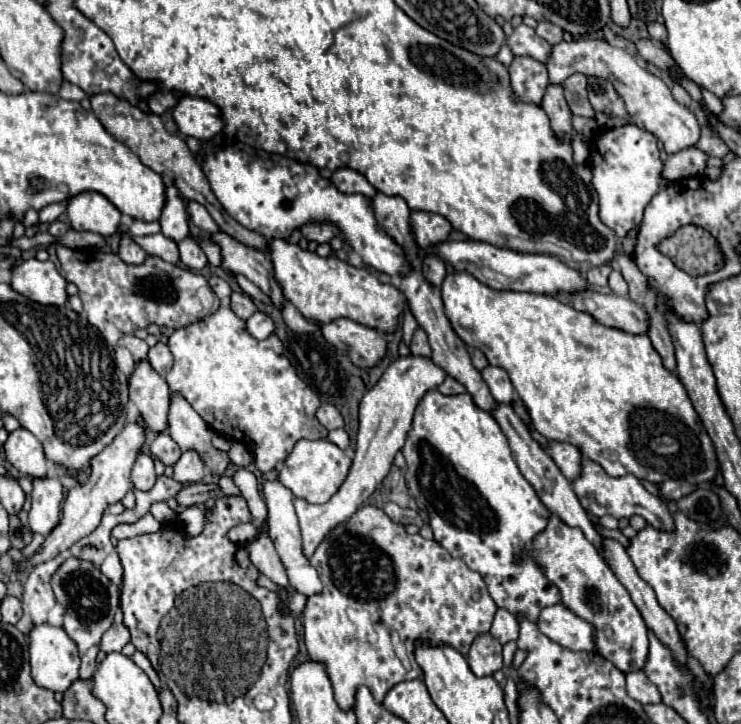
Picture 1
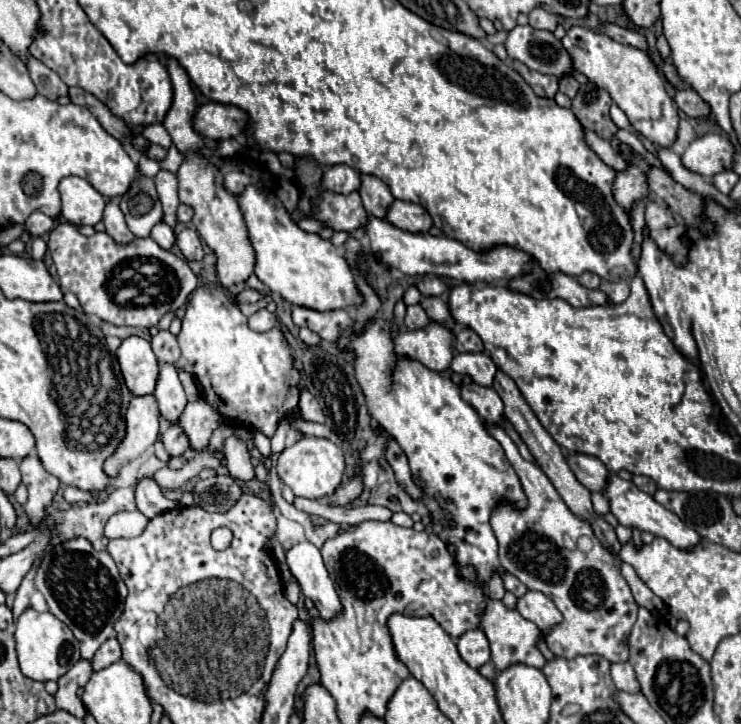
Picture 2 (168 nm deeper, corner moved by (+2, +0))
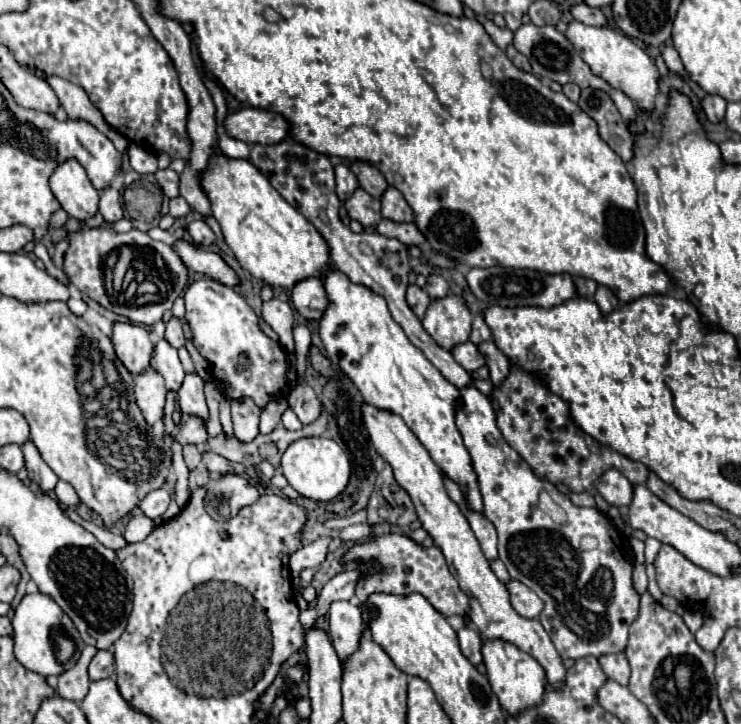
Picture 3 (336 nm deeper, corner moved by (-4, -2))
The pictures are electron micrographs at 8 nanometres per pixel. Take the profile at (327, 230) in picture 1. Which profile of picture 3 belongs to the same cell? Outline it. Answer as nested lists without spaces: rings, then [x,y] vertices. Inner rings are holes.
[[[358,188],[348,200],[346,200],[346,210],[352,220],[358,220],[364,228],[374,228],[382,216],[380,216],[380,200],[372,198],[368,192]]]

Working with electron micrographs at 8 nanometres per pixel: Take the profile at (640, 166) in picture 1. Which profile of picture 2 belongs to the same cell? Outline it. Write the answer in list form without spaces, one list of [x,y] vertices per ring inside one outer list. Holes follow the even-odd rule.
[[[628,166],[626,172],[618,174],[616,184],[614,184],[614,196],[626,210],[632,208],[634,200],[646,198],[646,174],[642,174],[642,166]]]

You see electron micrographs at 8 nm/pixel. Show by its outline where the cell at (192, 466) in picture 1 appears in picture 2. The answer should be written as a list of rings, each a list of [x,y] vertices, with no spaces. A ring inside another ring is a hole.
[[[204,400],[188,402],[180,416],[180,426],[188,434],[190,446],[198,450],[202,450],[208,444],[214,428],[220,426],[220,422],[222,418],[218,416],[218,412]]]

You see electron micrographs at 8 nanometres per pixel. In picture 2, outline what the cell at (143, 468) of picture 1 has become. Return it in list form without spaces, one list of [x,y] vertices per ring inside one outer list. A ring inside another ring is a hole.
[[[142,478],[136,486],[136,508],[146,516],[146,518],[154,518],[162,512],[174,510],[178,506],[178,502],[164,498],[160,486],[152,480],[152,478]]]

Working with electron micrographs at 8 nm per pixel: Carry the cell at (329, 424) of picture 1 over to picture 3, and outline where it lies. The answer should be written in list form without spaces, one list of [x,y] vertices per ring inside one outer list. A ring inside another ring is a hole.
[[[300,384],[290,392],[288,406],[294,410],[294,414],[298,416],[298,420],[302,424],[312,424],[322,414],[322,404],[320,404],[314,388],[308,384]]]

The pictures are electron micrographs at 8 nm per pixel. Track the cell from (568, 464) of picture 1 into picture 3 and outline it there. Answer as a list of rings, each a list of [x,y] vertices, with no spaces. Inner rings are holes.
[[[616,468],[606,470],[594,484],[596,492],[612,506],[624,508],[632,500],[632,484]]]

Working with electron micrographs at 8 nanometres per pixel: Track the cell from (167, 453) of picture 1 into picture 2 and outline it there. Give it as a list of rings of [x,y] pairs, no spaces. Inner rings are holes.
[[[172,424],[160,436],[160,440],[162,440],[162,444],[164,444],[164,448],[168,450],[170,456],[182,456],[184,450],[190,448],[190,442],[188,442],[188,438],[186,438],[186,434],[184,434],[184,430],[182,430],[180,424]]]

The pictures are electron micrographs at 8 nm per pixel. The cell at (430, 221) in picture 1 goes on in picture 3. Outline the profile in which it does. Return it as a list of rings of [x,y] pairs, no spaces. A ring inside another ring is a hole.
[[[388,188],[384,196],[380,198],[382,202],[382,216],[392,220],[392,222],[414,222],[412,208],[404,200],[404,196],[396,188]]]

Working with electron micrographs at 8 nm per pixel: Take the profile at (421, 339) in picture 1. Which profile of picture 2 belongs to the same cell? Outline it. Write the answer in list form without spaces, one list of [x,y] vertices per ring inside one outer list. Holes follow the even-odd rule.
[[[414,304],[406,308],[406,316],[404,316],[404,326],[408,330],[414,330],[414,326],[426,326],[426,322],[430,322],[426,310],[422,308],[422,304]]]

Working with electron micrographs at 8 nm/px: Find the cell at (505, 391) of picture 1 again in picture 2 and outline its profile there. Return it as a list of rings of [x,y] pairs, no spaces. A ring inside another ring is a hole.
[[[456,352],[450,368],[456,374],[468,374],[480,386],[492,386],[496,374],[496,364],[482,352]]]

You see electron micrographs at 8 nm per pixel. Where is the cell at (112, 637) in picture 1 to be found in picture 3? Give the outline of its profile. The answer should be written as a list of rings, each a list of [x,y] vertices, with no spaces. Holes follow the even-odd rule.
[[[98,650],[98,654],[92,658],[90,668],[88,668],[90,680],[106,678],[106,676],[110,676],[112,672],[114,672],[114,656],[112,656],[112,652],[108,652],[108,650]]]

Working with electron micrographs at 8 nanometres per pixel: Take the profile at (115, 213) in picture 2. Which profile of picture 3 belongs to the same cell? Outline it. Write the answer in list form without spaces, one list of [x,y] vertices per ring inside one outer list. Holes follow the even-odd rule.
[[[110,186],[100,192],[100,214],[104,216],[106,222],[118,222],[124,218],[122,202],[120,202],[120,192]]]

